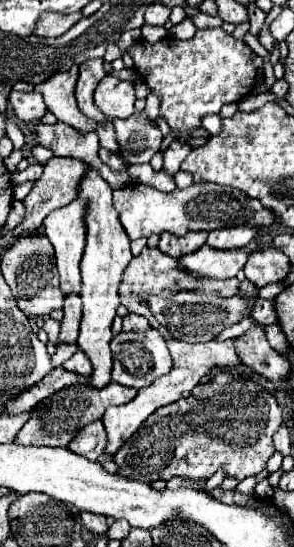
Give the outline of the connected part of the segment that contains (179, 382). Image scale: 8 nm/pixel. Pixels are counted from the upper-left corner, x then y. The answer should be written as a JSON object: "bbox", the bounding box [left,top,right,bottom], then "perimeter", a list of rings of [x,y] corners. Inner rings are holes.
{"bbox":[102,327,240,453],"perimeter":[[[158,327],[158,331],[164,335],[166,343],[168,343],[168,349],[172,353],[172,361],[174,361],[174,367],[170,369],[170,373],[154,379],[154,383],[150,387],[144,387],[138,391],[136,399],[132,399],[130,403],[126,405],[120,405],[120,407],[108,407],[102,421],[104,421],[104,427],[106,427],[106,433],[108,433],[108,447],[106,447],[106,453],[116,453],[118,447],[132,435],[136,433],[136,429],[148,419],[148,415],[152,415],[158,407],[164,407],[164,405],[170,405],[170,403],[176,403],[178,399],[182,397],[188,397],[190,391],[200,383],[200,377],[202,375],[208,375],[216,369],[236,369],[240,365],[240,359],[236,355],[236,349],[234,349],[234,341],[228,339],[228,341],[208,341],[208,343],[184,343],[180,339],[174,339],[170,337],[170,333],[164,329],[164,327]]]}

